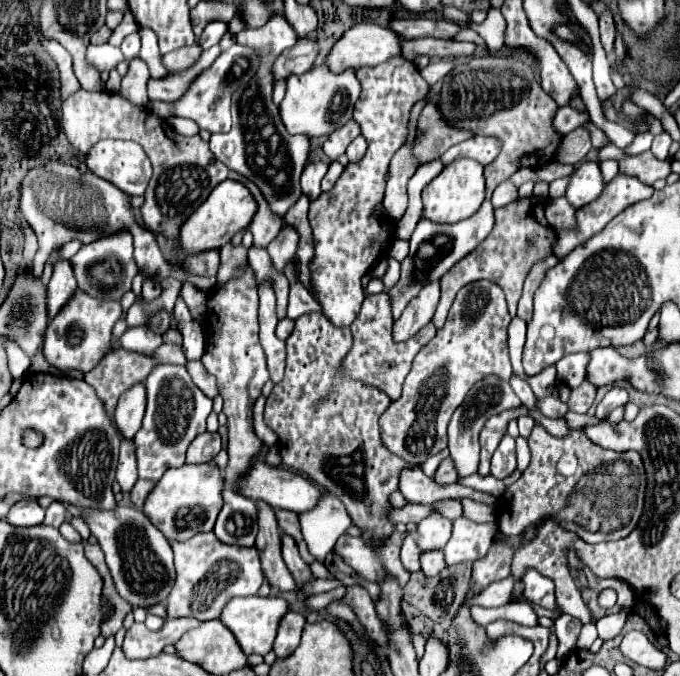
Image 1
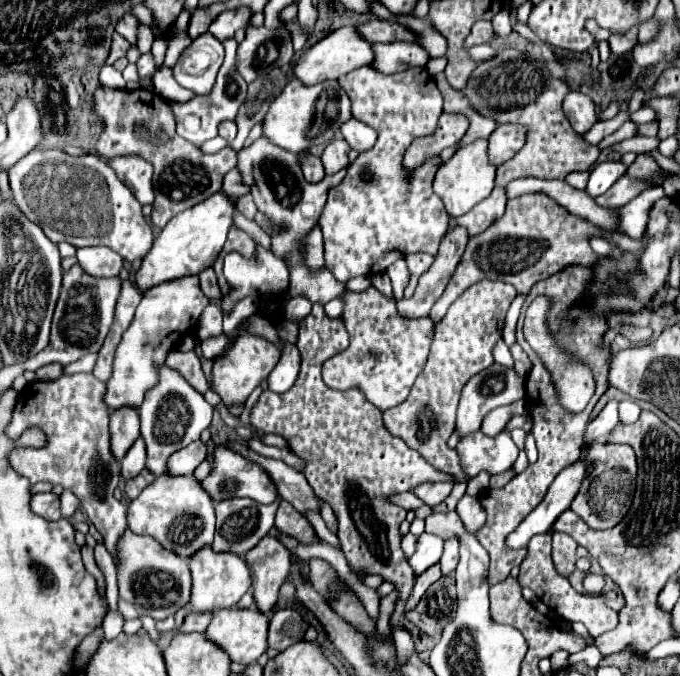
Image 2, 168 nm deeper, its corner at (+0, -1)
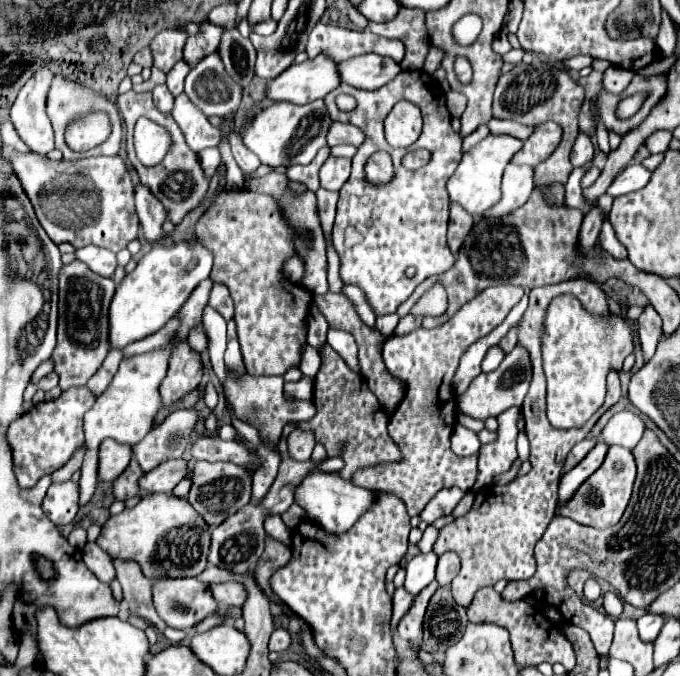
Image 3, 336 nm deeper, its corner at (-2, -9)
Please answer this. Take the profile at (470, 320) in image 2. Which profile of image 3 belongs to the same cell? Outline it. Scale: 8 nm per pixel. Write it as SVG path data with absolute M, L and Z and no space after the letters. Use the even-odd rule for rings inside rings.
M491 286L483 292L479 292L465 306L461 306L461 310L455 316L451 316L443 326L433 328L433 330L419 328L419 330L415 330L411 334L405 334L405 336L393 336L383 346L383 360L385 360L389 372L393 376L399 376L405 382L405 388L407 388L403 402L391 414L391 420L389 420L389 434L395 440L395 444L401 448L403 462L401 464L391 464L391 466L381 464L379 468L365 470L365 476L355 474L355 484L357 486L397 496L399 500L405 502L409 516L417 516L421 512L421 508L443 488L457 486L463 492L469 492L473 488L475 476L477 476L477 454L463 458L463 456L457 456L457 454L451 452L451 434L453 434L455 416L457 416L457 396L455 396L455 390L453 390L453 376L457 372L457 366L459 366L459 360L461 360L463 352L467 352L467 348L471 344L475 344L483 336L487 336L491 330L495 330L505 320L509 310L521 298L523 298L523 288L519 288L519 286Z

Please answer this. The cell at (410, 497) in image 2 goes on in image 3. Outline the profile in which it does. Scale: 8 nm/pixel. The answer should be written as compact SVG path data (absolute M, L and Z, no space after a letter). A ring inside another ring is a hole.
M313 472L295 490L295 502L307 512L307 518L333 536L347 532L375 504L375 500L377 500L377 492L359 488L345 480L339 480L339 476L335 472L333 474Z

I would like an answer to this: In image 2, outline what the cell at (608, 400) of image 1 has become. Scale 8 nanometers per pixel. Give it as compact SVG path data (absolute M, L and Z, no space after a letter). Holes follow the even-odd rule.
M611 400L607 402L607 406L601 410L601 414L589 422L587 430L585 430L585 442L597 442L599 438L605 440L609 436L609 432L617 426L619 422L619 414L617 414L617 402Z

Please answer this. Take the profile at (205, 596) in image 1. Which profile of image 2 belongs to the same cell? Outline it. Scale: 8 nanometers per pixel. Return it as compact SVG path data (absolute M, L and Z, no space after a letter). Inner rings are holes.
M205 546L195 556L189 558L189 570L193 576L193 594L191 594L191 610L205 612L205 610L221 610L221 608L233 608L241 596L251 588L251 572L245 560L237 554L223 552L215 554L211 546Z

